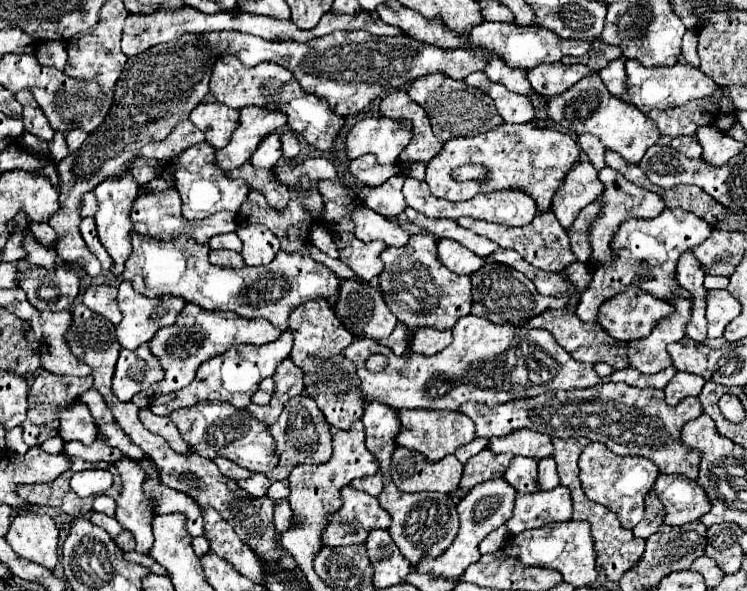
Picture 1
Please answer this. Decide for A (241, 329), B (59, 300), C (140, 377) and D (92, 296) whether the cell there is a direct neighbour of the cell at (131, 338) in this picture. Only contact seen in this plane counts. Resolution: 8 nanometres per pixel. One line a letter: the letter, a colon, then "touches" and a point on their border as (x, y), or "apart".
A: touches (167, 325)
B: apart
C: touches (134, 349)
D: touches (118, 307)

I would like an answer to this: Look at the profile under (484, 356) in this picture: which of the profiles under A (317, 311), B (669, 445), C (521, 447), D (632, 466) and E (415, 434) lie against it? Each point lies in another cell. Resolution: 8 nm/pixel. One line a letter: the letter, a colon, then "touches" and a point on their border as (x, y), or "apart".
A: touches (355, 371)
B: touches (529, 397)
C: apart
D: apart
E: touches (428, 409)

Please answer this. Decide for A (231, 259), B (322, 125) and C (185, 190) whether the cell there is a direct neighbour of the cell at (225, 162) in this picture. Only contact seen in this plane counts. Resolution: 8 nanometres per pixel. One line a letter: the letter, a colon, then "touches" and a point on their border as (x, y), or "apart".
A: apart
B: touches (268, 109)
C: touches (217, 164)

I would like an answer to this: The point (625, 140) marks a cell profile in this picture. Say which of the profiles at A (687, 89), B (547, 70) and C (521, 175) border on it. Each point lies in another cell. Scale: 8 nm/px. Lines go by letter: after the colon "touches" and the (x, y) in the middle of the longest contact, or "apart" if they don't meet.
A: touches (633, 105)
B: touches (570, 86)
C: touches (563, 131)

